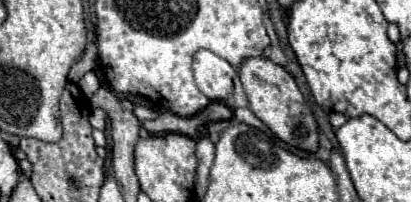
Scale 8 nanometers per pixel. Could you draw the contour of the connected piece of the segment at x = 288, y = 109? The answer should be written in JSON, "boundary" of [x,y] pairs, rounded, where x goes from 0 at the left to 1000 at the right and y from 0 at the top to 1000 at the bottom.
{"boundary":[[[618,282],[599,292],[589,332],[579,342],[584,401],[594,431],[594,460],[603,480],[603,530],[613,559],[696,718],[735,738],[745,757],[769,757],[779,708],[774,708],[774,619],[769,589],[740,500],[725,421],[715,411],[715,381],[681,322],[662,312],[647,282]]]}

